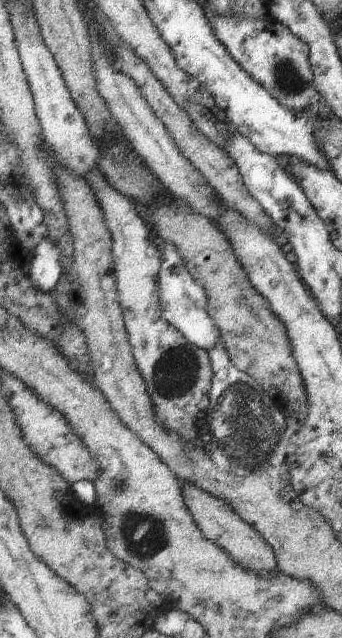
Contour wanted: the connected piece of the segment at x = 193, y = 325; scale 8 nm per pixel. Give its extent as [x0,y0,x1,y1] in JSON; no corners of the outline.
[158,244,222,349]

